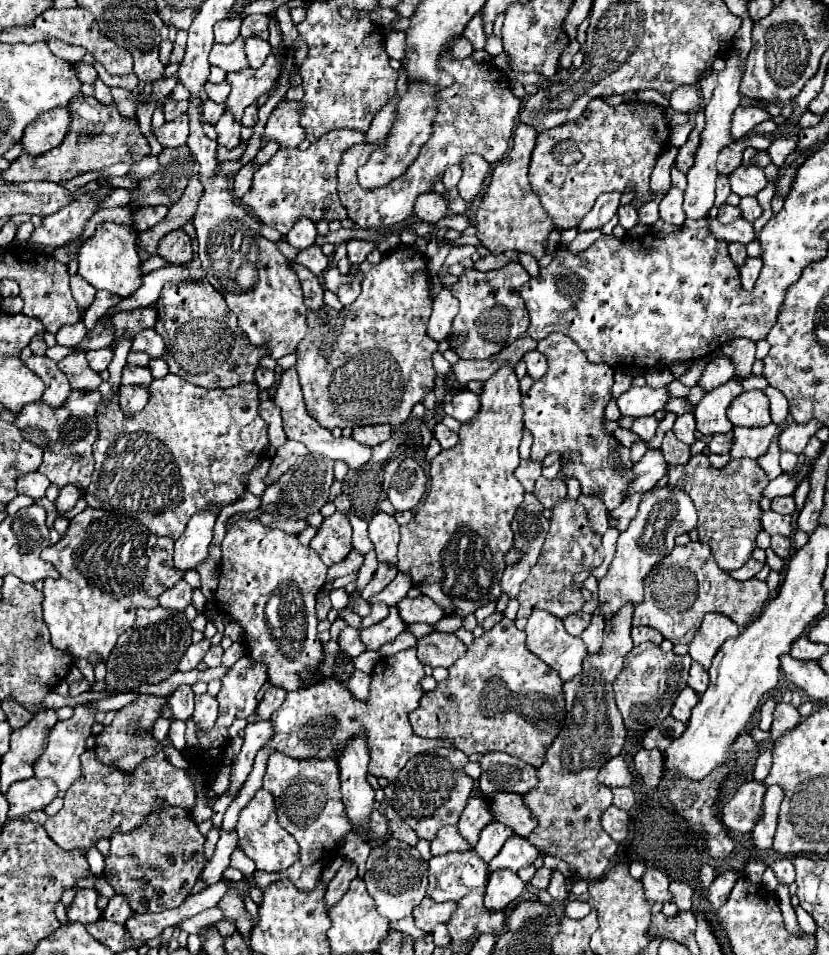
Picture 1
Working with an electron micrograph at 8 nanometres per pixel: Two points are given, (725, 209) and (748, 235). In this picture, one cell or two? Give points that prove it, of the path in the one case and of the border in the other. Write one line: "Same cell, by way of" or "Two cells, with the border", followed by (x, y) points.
Two cells, with the border (717, 219), (718, 222), (721, 222), (722, 224), (726, 225), (731, 224), (732, 222), (735, 222), (736, 220), (739, 220), (742, 217)

